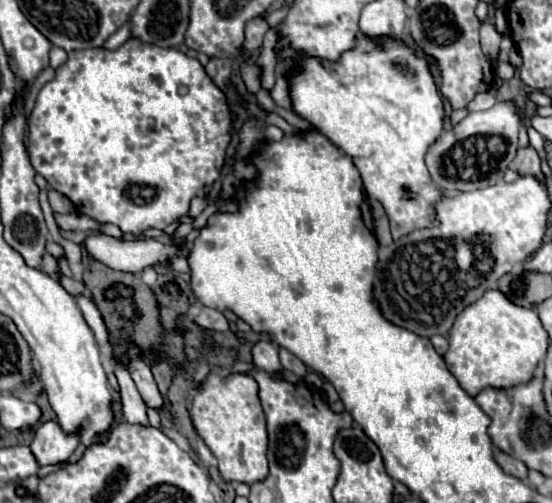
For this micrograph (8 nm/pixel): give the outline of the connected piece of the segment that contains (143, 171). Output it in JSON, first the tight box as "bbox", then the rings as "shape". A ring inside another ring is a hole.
{"bbox":[28,39,232,235],"shape":[[[128,39],[120,49],[106,51],[106,49],[84,49],[84,51],[72,51],[68,55],[68,61],[56,69],[56,77],[46,83],[34,103],[34,109],[28,119],[30,127],[30,161],[38,175],[42,175],[48,181],[48,187],[56,189],[58,193],[66,195],[76,211],[96,219],[98,223],[114,223],[122,229],[124,235],[140,235],[142,231],[156,227],[166,229],[172,221],[178,221],[184,217],[190,209],[190,201],[194,197],[204,197],[214,181],[218,179],[224,161],[228,145],[232,143],[232,115],[226,101],[226,95],[220,91],[220,87],[206,75],[204,67],[198,59],[188,57],[186,53],[172,49],[172,47],[158,47],[150,43],[142,43],[140,39]]]}

